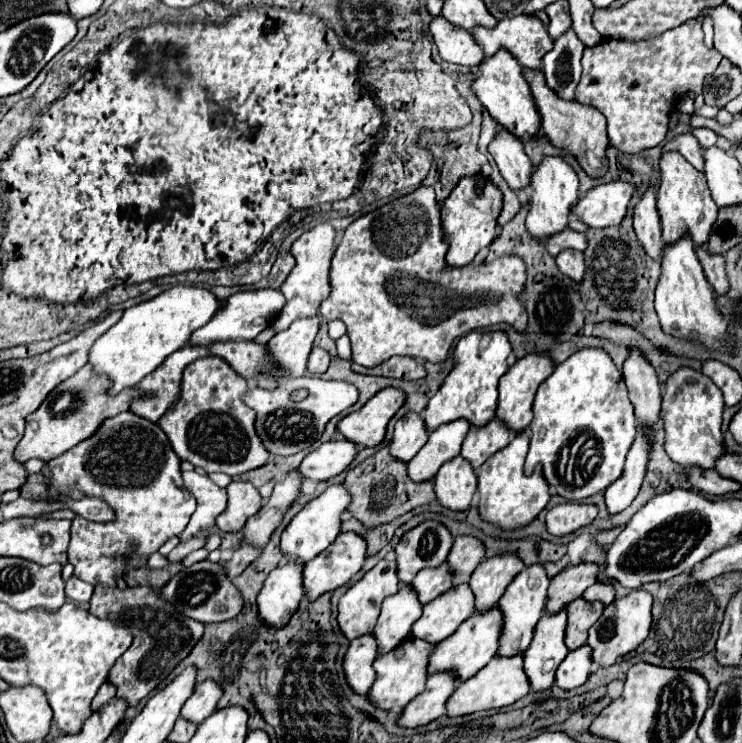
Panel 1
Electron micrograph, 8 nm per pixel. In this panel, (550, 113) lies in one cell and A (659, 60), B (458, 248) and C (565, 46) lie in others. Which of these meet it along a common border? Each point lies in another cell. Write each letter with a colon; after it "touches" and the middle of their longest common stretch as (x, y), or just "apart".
A: touches (601, 113)
B: apart
C: touches (552, 89)

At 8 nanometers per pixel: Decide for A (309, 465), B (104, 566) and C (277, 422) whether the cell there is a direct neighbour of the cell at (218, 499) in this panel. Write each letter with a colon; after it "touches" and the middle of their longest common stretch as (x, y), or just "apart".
A: apart
B: touches (193, 497)
C: apart

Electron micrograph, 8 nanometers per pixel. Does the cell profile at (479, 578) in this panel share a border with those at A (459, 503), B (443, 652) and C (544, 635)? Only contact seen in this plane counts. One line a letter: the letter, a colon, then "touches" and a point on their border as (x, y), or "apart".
A: apart
B: touches (486, 610)
C: apart

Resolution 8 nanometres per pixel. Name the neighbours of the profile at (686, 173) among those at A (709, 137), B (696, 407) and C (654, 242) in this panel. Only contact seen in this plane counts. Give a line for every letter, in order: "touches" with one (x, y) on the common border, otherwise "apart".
A: apart
B: apart
C: touches (659, 217)

